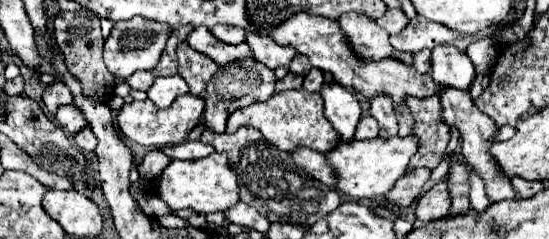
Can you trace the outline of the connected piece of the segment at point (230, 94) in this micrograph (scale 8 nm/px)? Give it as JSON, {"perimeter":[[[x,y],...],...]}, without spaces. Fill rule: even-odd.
{"perimeter":[[[254,58],[236,60],[234,64],[224,64],[218,68],[218,72],[212,78],[214,80],[206,88],[206,98],[204,98],[206,100],[206,112],[204,112],[202,124],[212,128],[214,132],[226,130],[226,120],[236,108],[248,106],[254,102],[266,102],[274,94],[274,84],[276,84],[274,70],[270,70],[268,66],[264,66],[262,62],[258,62]]]}

